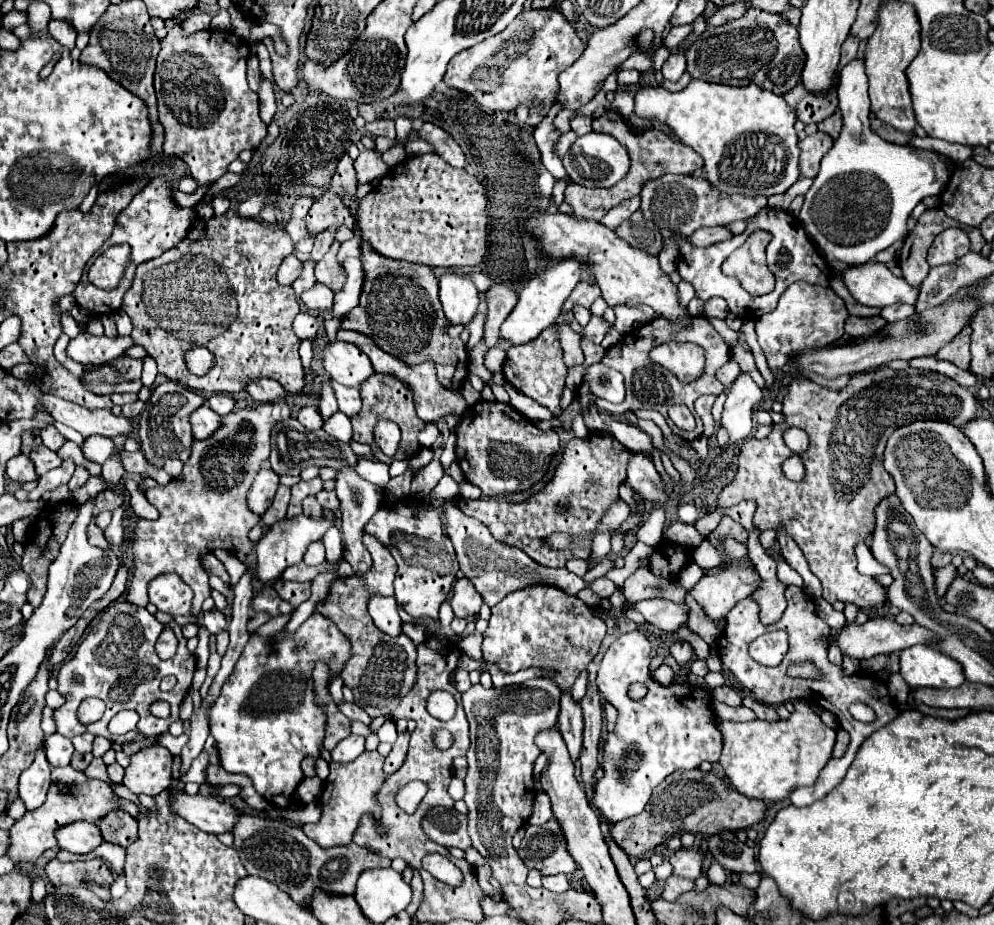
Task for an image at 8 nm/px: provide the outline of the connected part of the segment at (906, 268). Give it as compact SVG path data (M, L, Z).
M925 209L925 213L917 219L915 229L907 235L899 253L899 267L903 271L903 279L909 281L909 285L921 287L923 279L929 273L927 249L933 243L935 235L947 227L961 227L961 224L947 217L941 209Z

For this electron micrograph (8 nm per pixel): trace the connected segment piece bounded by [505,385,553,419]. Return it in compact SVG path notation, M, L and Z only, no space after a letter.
M505 385L505 389L507 389L509 397L511 397L511 405L513 405L519 413L523 413L525 417L529 417L529 419L553 419L553 413L551 413L545 405L541 405L541 403L537 403L535 399L523 395L523 393L517 391L513 385Z

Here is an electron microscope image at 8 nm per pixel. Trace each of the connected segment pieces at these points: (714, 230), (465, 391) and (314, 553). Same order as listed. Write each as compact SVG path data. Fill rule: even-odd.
M705 227L705 229L699 229L695 231L691 237L687 237L693 245L697 247L707 247L707 245L713 245L713 243L719 243L719 241L725 241L733 237L733 233L727 229L727 227Z
M468 378L463 382L461 387L462 388L460 388L460 393L467 401L469 406L475 405L475 403L478 403L482 399L481 393L472 388Z
M315 541L313 545L309 545L307 553L305 553L305 559L303 559L307 565L319 565L325 561L325 547L321 541Z

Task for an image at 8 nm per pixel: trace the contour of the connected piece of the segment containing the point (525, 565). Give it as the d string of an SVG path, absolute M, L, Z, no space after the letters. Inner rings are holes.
M445 505L443 507L443 517L445 517L445 533L453 541L453 547L455 547L455 553L457 553L459 567L461 567L463 575L473 581L473 585L483 595L483 599L485 599L485 603L489 607L497 605L511 591L517 591L517 589L527 587L527 585L539 585L539 583L547 583L547 585L561 587L569 595L577 595L581 589L591 587L597 595L601 595L605 599L611 593L623 589L623 587L617 587L607 577L599 577L593 583L585 583L581 577L569 573L567 569L551 569L551 567L537 565L537 561L533 561L521 549L511 547L511 545L505 545L505 543L493 539L493 535L489 533L489 529L485 529L485 525L481 525L481 521L477 521L473 517L467 517L455 505Z

